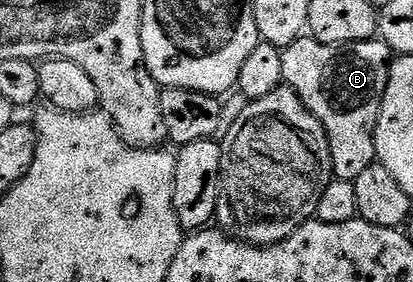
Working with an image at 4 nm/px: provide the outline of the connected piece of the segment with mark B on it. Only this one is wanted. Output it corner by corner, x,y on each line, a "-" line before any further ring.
302,37
297,39
290,47
284,48
281,52
283,57
283,77
285,83
295,94
303,101
303,105
311,112
319,121
319,125
323,125
325,136
329,142
329,152
331,153
331,165
336,178
352,183
364,173
365,170
371,169
371,165
377,162
377,150
375,149
375,125
379,121
379,113
381,112
381,98
387,89
387,81
389,80
389,65
391,62
391,52
387,44
382,43
380,38
374,37
368,39
366,43
347,43
344,45
334,45
331,43
321,43
312,37

